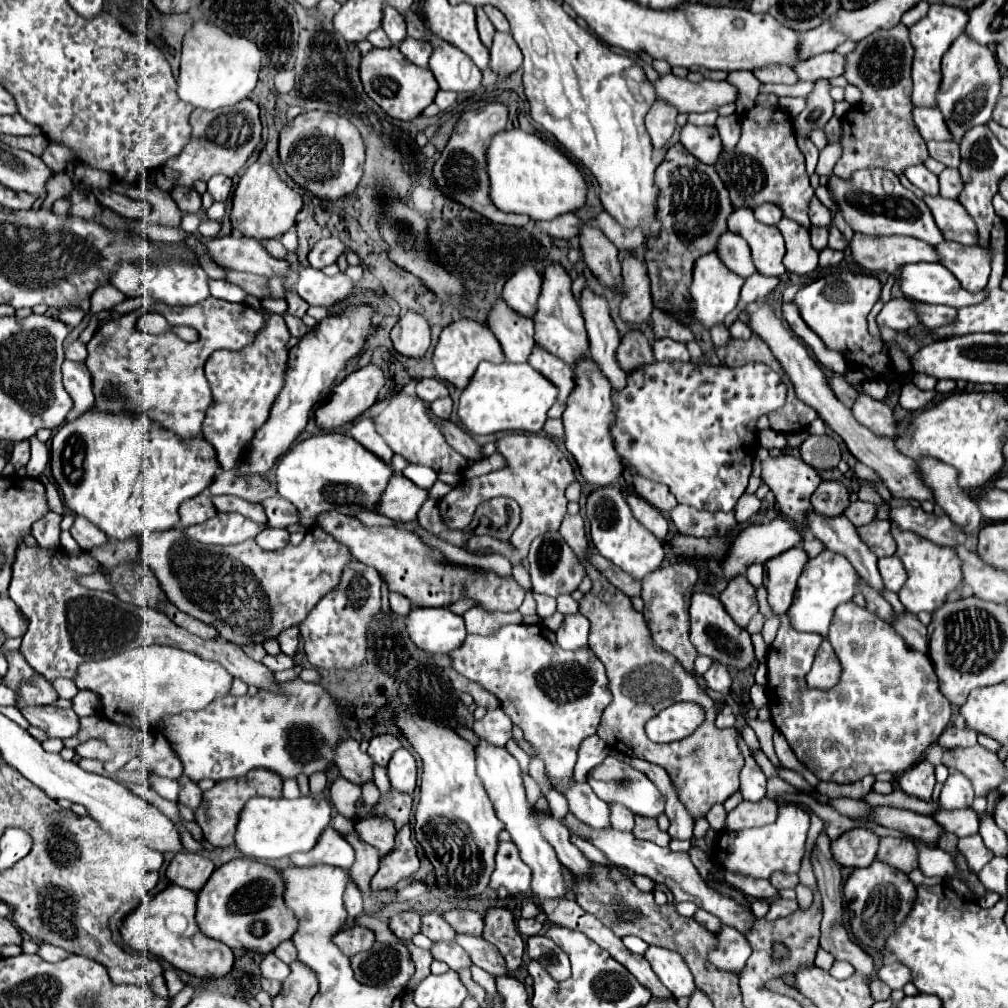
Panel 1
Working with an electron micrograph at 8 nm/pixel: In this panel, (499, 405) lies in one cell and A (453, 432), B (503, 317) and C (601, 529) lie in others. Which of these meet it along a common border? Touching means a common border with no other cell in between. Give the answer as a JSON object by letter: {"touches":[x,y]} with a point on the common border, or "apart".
{"A":{"touches":[467,431]},"B":{"touches":[515,362]},"C":"apart"}

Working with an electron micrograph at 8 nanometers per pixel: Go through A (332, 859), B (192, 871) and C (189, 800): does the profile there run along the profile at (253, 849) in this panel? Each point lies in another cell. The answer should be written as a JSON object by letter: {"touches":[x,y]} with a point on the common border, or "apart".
{"A":{"touches":[314,844]},"B":"apart","C":"apart"}

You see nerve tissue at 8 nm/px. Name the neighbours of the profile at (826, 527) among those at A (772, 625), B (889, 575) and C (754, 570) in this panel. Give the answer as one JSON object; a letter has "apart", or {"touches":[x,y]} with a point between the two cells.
{"A":"apart","B":{"touches":[879,573]},"C":"apart"}

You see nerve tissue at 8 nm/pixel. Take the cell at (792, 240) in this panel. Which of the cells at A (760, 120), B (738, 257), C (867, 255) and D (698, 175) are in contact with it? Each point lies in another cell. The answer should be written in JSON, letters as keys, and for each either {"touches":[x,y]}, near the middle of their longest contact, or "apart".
{"A":{"touches":[796,221]},"B":"apart","C":"apart","D":"apart"}

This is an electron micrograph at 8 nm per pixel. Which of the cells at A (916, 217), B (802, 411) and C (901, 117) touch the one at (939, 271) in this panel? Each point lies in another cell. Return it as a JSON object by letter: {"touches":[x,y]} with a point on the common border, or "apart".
{"A":"apart","B":"apart","C":"apart"}

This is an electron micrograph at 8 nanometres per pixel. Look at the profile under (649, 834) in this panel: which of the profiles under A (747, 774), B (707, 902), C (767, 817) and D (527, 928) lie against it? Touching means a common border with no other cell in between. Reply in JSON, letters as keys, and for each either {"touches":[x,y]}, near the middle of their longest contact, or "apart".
{"A":"apart","B":{"touches":[648,841]},"C":"apart","D":"apart"}

